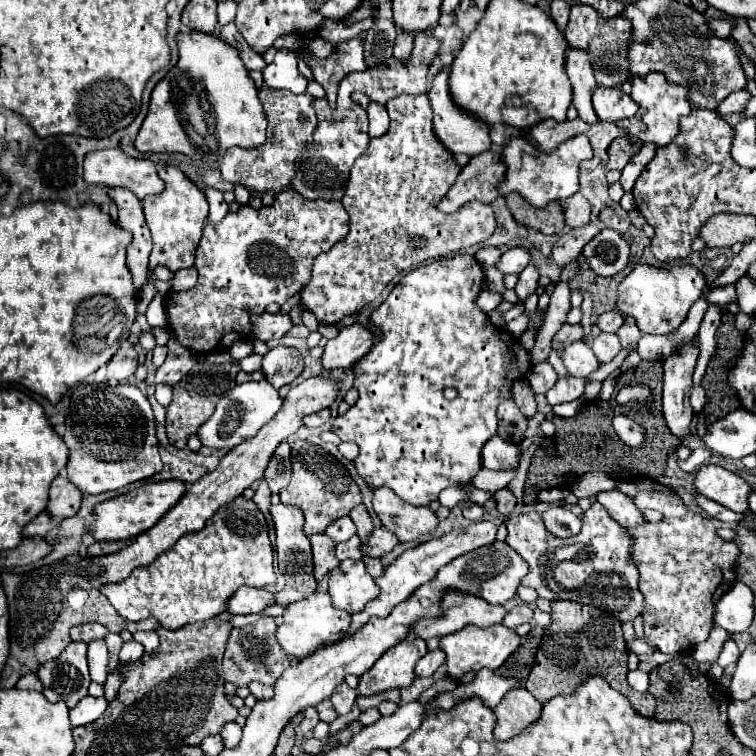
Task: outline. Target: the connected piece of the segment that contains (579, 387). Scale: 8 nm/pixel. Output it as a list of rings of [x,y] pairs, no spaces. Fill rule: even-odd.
[[[560,377],[560,381],[546,393],[546,399],[550,405],[556,403],[566,403],[566,401],[574,401],[584,393],[584,379],[576,379],[576,377]]]

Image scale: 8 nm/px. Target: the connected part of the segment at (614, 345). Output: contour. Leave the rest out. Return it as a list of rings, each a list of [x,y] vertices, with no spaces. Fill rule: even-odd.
[[[600,333],[592,341],[592,351],[600,363],[610,363],[620,353],[620,343],[614,333]]]

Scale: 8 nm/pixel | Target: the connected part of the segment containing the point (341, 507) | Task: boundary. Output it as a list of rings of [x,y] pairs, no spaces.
[[[294,441],[292,443],[292,481],[286,489],[280,491],[280,499],[284,505],[300,507],[304,513],[304,533],[306,537],[314,533],[324,533],[334,519],[344,517],[362,503],[362,493],[356,481],[350,477],[348,469],[328,451],[308,441]]]

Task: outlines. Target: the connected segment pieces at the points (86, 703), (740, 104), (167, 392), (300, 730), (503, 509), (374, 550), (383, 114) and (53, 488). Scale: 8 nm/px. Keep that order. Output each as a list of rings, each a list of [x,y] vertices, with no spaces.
[[[84,697],[78,701],[78,705],[74,709],[70,709],[70,723],[72,727],[78,725],[86,725],[96,721],[108,707],[108,701],[104,697]]]
[[[736,91],[734,95],[728,95],[720,105],[718,105],[718,115],[730,115],[730,113],[740,113],[750,99],[748,91]]]
[[[156,385],[156,393],[154,393],[156,401],[162,405],[162,407],[168,407],[170,405],[170,399],[172,399],[172,389],[168,385]]]
[[[308,707],[306,711],[304,711],[304,719],[302,719],[302,723],[296,727],[296,739],[304,739],[306,737],[306,733],[308,731],[312,731],[316,725],[318,725],[318,713],[316,713],[316,709],[314,707]]]
[[[498,489],[498,491],[494,491],[492,499],[496,501],[496,509],[502,515],[510,515],[512,509],[514,509],[514,505],[516,505],[516,497],[512,495],[510,489]]]
[[[380,527],[370,533],[366,543],[360,543],[360,549],[368,557],[380,557],[380,555],[388,553],[394,545],[398,545],[398,539],[394,539],[394,535],[390,535],[390,531]]]
[[[372,101],[366,111],[368,111],[368,119],[370,119],[370,131],[368,131],[370,137],[384,135],[388,131],[388,127],[390,127],[390,119],[388,119],[386,107]]]
[[[64,471],[52,481],[50,485],[50,499],[46,513],[54,521],[62,521],[66,517],[74,517],[76,511],[80,509],[80,497],[82,491],[78,491],[64,475]]]

